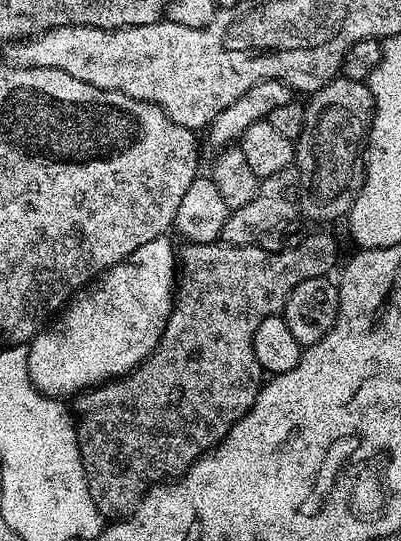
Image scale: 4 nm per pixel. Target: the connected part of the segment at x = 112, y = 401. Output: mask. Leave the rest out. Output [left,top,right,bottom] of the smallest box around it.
[72,231,339,518]

